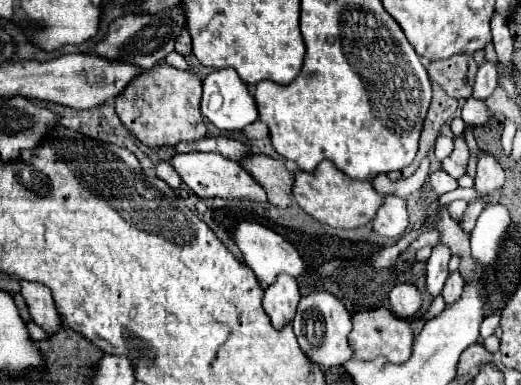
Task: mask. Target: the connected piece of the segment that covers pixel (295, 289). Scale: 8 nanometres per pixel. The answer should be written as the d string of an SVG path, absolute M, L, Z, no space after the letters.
M279 274L277 280L265 290L263 308L275 328L281 328L285 326L285 322L293 320L293 312L297 308L299 298L299 284L289 274Z

